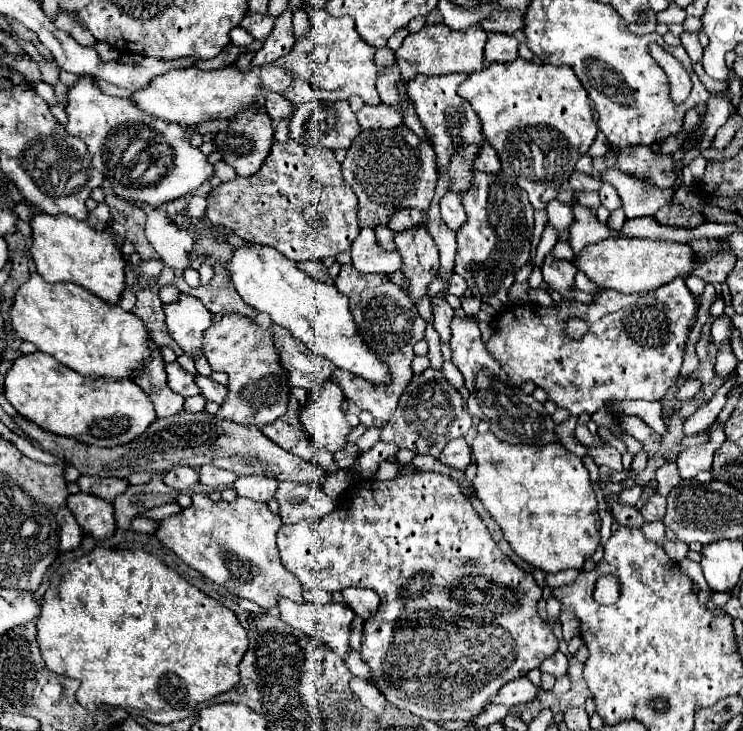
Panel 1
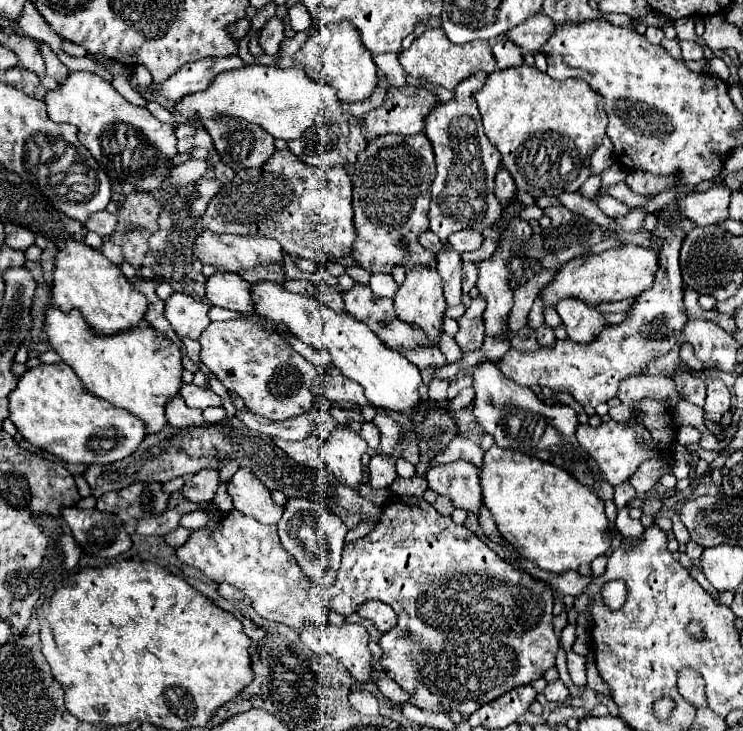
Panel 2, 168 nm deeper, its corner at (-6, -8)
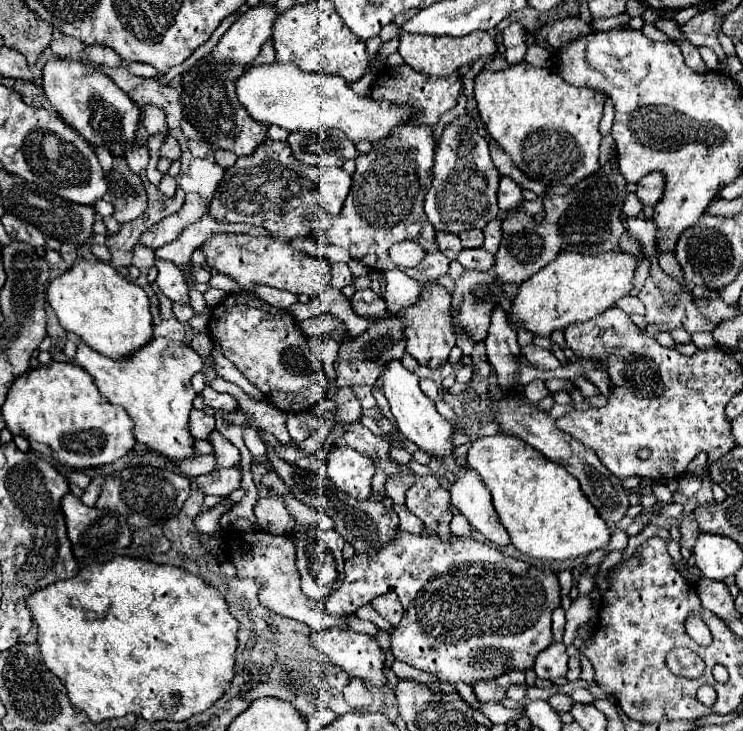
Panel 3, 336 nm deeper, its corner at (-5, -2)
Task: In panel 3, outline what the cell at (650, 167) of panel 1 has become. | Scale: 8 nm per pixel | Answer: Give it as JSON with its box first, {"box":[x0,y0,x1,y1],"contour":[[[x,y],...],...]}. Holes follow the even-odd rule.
{"box":[636,172,666,206],"contour":[[[650,172],[638,180],[636,196],[646,206],[656,206],[664,196],[664,188],[666,188],[666,178],[660,172]]]}

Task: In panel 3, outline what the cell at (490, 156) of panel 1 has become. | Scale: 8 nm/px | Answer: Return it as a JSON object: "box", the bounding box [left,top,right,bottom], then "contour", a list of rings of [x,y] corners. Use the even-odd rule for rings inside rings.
{"box":[498,176,524,212],"contour":[[[502,176],[502,180],[500,180],[500,190],[498,190],[498,208],[500,208],[502,212],[512,212],[512,210],[516,210],[522,202],[524,202],[522,188],[520,188],[514,180]]]}

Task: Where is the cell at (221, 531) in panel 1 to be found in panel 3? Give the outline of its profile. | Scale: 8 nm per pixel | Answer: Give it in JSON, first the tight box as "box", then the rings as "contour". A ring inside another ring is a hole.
{"box":[230,530,348,632],"contour":[[[256,530],[256,532],[246,534],[246,538],[248,540],[252,538],[252,542],[242,542],[242,558],[238,552],[240,546],[236,546],[232,550],[234,558],[230,558],[230,560],[236,564],[240,578],[256,578],[262,582],[260,602],[266,608],[270,608],[282,616],[288,616],[288,618],[294,618],[298,622],[308,624],[312,628],[312,632],[328,630],[332,626],[336,626],[340,630],[348,630],[346,618],[328,614],[326,606],[322,606],[322,604],[318,604],[318,602],[314,602],[302,594],[300,574],[296,568],[296,546],[294,546],[290,536],[274,536],[274,534],[264,534],[262,530]],[[246,548],[252,548],[252,550],[246,550]]]}

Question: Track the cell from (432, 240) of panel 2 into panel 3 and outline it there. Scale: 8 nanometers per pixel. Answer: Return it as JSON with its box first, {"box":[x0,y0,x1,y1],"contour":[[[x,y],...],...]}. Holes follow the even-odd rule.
{"box":[436,234,462,260],"contour":[[[436,234],[438,236],[438,246],[444,252],[444,256],[448,260],[454,260],[458,256],[458,252],[462,252],[462,242],[456,234]]]}

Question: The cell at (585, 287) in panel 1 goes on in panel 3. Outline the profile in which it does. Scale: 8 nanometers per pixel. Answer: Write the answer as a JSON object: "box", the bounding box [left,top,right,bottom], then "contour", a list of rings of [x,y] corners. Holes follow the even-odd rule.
{"box":[616,296,646,314],"contour":[[[624,296],[624,298],[620,298],[620,300],[616,302],[616,306],[618,306],[620,310],[624,310],[626,314],[646,314],[644,304],[642,304],[638,298],[634,298],[634,296]]]}

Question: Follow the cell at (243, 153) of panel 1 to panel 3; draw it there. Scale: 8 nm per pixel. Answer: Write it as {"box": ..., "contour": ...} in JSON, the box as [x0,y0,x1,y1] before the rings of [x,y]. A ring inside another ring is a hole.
{"box":[182,40,274,156],"contour":[[[268,40],[260,54],[254,58],[254,62],[246,64],[246,66],[232,66],[226,62],[204,62],[200,66],[194,66],[192,70],[186,70],[182,74],[182,106],[184,106],[184,118],[202,134],[204,140],[208,140],[210,144],[222,148],[222,150],[230,150],[236,156],[248,156],[252,154],[264,140],[266,140],[266,132],[268,126],[250,118],[248,112],[244,110],[244,106],[240,106],[238,98],[236,98],[236,80],[240,78],[240,74],[250,68],[250,66],[258,66],[258,64],[272,64],[274,62],[274,48],[272,42]]]}

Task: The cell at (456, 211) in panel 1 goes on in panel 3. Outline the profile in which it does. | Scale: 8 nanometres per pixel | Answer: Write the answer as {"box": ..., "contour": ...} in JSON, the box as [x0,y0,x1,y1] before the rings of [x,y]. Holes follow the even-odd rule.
{"box":[458,230,484,248],"contour":[[[468,230],[468,232],[462,232],[458,236],[460,236],[464,248],[480,248],[484,244],[482,230]]]}

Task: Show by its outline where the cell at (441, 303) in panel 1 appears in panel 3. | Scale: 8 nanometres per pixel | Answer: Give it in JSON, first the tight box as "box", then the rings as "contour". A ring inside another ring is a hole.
{"box":[424,114,500,232],"contour":[[[464,114],[444,128],[434,156],[434,182],[424,200],[424,212],[438,232],[464,232],[484,228],[498,216],[496,192],[500,172],[494,168],[488,142],[476,132],[474,120]]]}

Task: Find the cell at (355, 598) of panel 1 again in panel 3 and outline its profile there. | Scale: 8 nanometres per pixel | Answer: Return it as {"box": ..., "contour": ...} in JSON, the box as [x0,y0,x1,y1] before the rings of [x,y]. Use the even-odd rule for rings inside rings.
{"box":[372,592,404,626],"contour":[[[386,592],[386,594],[378,596],[378,598],[374,598],[372,606],[374,606],[386,620],[390,620],[392,626],[398,626],[398,622],[402,620],[404,610],[402,610],[402,604],[398,602],[398,596],[396,596],[394,592]]]}

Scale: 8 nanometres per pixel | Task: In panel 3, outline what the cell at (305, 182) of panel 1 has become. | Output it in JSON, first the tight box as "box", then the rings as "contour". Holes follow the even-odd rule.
{"box":[210,140,350,240],"contour":[[[266,140],[262,146],[254,150],[250,156],[242,156],[236,160],[234,166],[230,166],[214,192],[212,204],[210,204],[210,214],[216,220],[222,222],[248,222],[254,226],[262,226],[272,232],[272,236],[282,238],[282,240],[292,240],[292,238],[304,238],[310,236],[310,226],[306,226],[308,218],[316,210],[328,210],[330,214],[338,214],[338,210],[344,204],[344,198],[350,190],[350,174],[342,168],[324,168],[324,166],[306,166],[298,162],[292,156],[292,150],[288,142],[276,142],[276,140]]]}

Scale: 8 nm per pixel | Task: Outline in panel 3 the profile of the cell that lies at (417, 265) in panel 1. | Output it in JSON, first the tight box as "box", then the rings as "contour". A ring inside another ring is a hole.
{"box":[396,284,456,368],"contour":[[[430,284],[428,288],[422,290],[420,300],[400,312],[396,312],[396,316],[400,316],[406,322],[406,352],[420,364],[420,366],[428,366],[428,368],[440,368],[448,356],[450,350],[456,344],[456,336],[450,328],[450,294],[446,288],[438,286],[438,284]]]}

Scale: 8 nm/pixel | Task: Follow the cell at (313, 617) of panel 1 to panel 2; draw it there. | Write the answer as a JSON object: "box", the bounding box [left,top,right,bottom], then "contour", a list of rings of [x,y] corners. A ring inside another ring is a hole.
{"box":[299,624,371,680],"contour":[[[305,624],[299,638],[317,654],[329,654],[341,662],[349,674],[359,680],[371,680],[371,652],[367,648],[369,634],[361,624],[341,624],[341,626],[317,626]]]}

